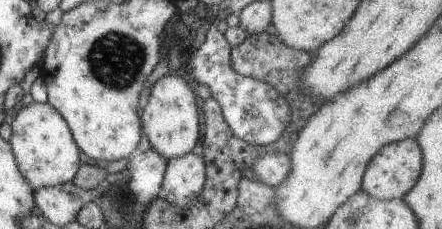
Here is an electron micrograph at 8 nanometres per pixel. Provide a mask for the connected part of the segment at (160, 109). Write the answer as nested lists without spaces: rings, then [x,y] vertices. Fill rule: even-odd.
[[[166,74],[154,83],[148,101],[140,115],[141,135],[145,135],[150,147],[166,161],[189,153],[200,137],[199,108],[190,85],[174,74]]]

